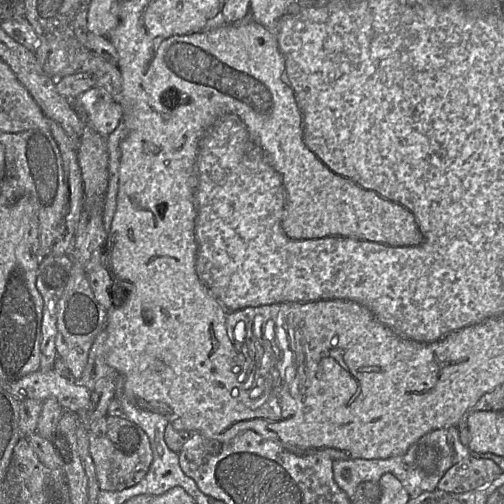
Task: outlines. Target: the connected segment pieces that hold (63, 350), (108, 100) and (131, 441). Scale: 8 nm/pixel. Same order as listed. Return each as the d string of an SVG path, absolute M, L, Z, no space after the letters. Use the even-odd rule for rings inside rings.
M73 258L70 277L58 302L56 350L67 365L74 380L78 381L85 369L88 354L97 335L105 328L107 311L96 300L82 265Z
M94 86L75 100L71 100L82 112L86 124L107 138L118 126L123 110L104 88Z
M106 415L88 424L89 452L101 490L121 491L142 480L152 463L149 438L135 423L125 417Z

